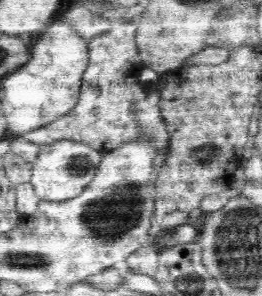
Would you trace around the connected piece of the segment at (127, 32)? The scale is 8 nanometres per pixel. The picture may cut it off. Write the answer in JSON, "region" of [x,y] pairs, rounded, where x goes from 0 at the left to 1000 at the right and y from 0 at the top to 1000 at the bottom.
{"region":[[[519,68],[454,78],[424,101],[340,135],[332,149],[340,216],[317,247],[294,358],[256,392],[210,405],[210,416],[103,446],[95,453],[103,473],[141,486],[195,486],[210,473],[267,470],[336,486],[370,510],[424,514],[439,500],[462,500],[492,473],[569,453],[584,459],[607,500],[592,568],[615,568],[630,520],[622,493],[645,473],[645,453],[599,358],[607,345],[599,304],[584,304],[576,318],[576,307],[553,304],[523,274],[531,236],[550,226],[515,135],[523,84]]]}

